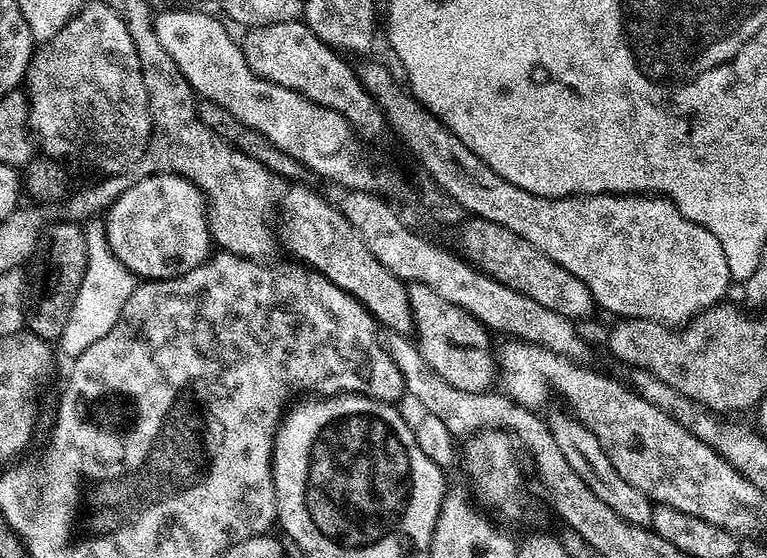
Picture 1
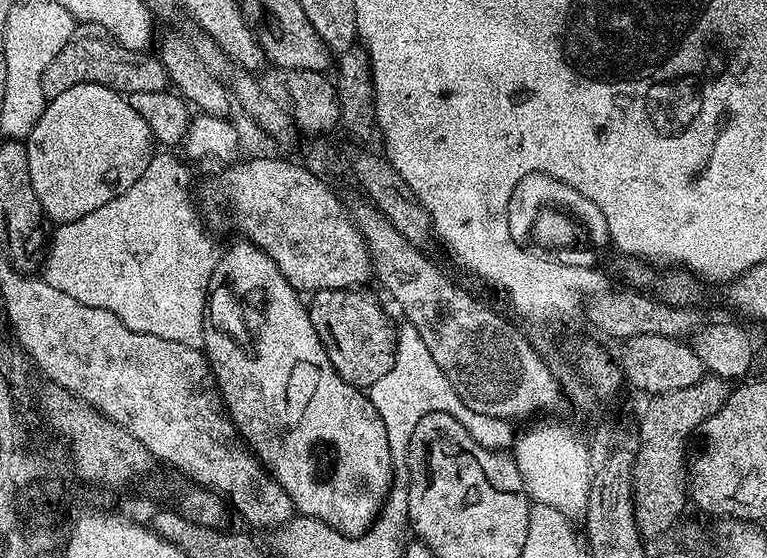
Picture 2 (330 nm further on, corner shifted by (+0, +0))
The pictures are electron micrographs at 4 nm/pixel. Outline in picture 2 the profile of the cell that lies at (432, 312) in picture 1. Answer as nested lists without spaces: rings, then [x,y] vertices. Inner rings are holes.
[[[324,288],[313,292],[307,305],[310,322],[338,374],[346,382],[364,390],[386,374],[396,361],[398,324],[388,317],[386,309],[372,292],[358,288]]]

